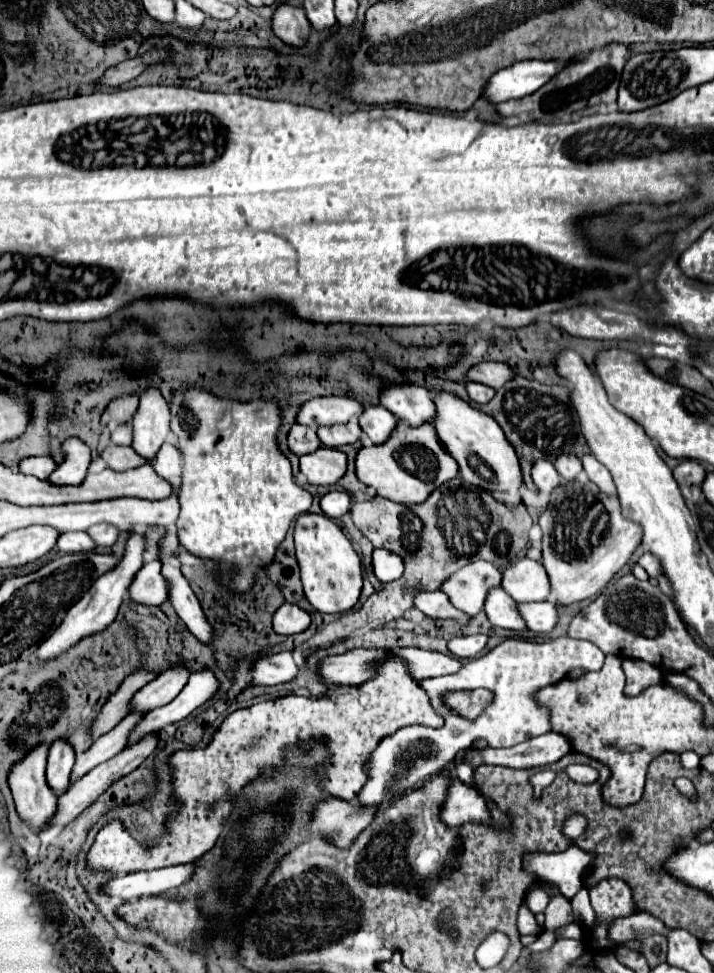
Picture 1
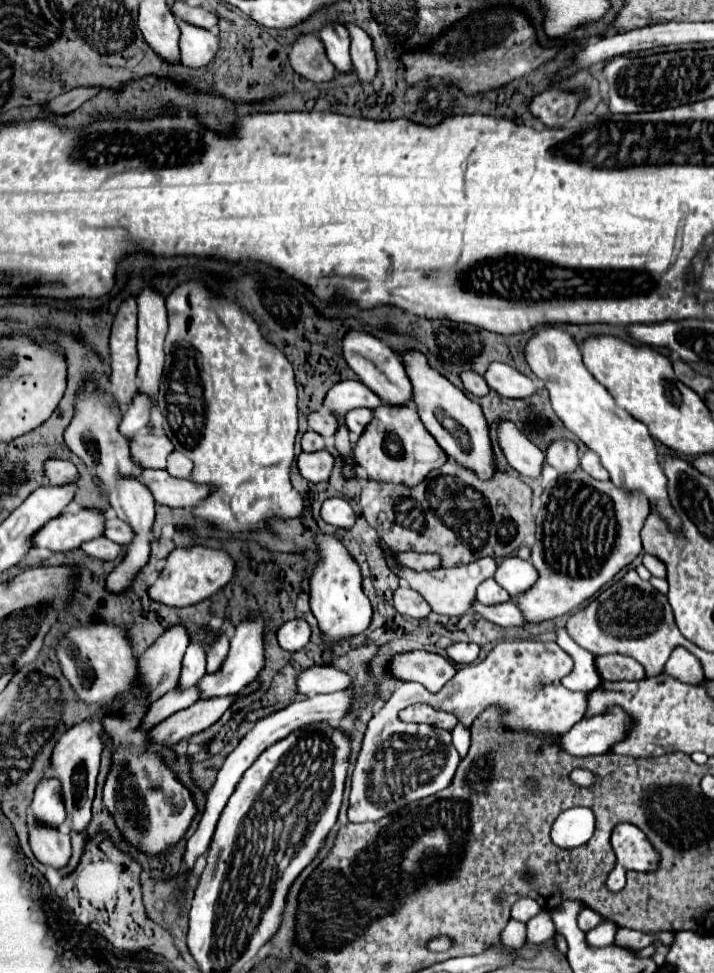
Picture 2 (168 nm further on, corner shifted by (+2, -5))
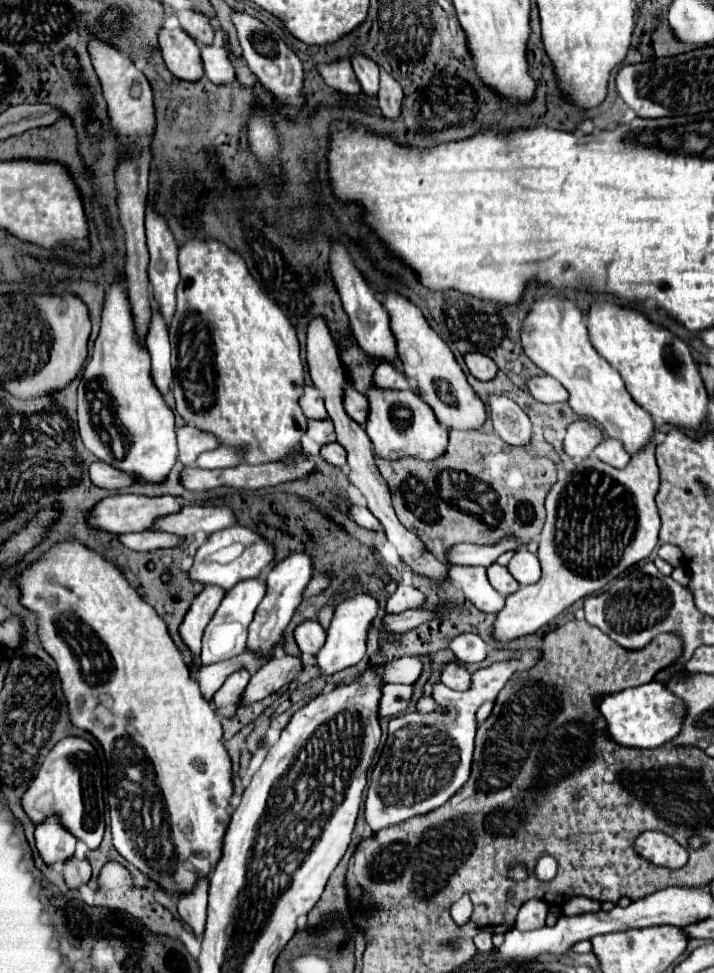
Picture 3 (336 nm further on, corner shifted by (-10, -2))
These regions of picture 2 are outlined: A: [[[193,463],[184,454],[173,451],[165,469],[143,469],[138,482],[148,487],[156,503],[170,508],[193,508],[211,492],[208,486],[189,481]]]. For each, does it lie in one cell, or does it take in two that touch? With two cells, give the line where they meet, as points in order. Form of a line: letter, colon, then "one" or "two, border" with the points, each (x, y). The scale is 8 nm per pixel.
A: two, border (165, 468), (174, 477), (188, 479)

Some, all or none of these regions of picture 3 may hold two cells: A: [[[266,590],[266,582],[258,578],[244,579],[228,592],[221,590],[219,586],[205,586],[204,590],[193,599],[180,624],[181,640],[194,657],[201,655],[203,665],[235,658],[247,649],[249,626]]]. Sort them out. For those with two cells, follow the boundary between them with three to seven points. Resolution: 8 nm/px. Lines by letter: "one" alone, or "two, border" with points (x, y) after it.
A: two, border (227, 592), (203, 630), (200, 654)

